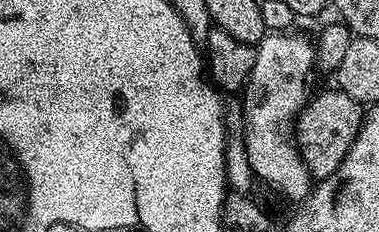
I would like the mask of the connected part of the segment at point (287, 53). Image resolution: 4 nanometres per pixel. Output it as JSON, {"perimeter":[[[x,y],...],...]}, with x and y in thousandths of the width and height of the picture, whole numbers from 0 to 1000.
{"perimeter":[[[710,138],[675,185],[673,276],[633,435],[646,470],[641,573],[652,690],[662,690],[670,772],[681,789],[702,784],[736,849],[765,853],[784,879],[815,841],[821,772],[768,556],[794,461],[807,453],[805,349],[831,302],[836,224],[818,168],[813,181],[799,151],[773,142]]]}

